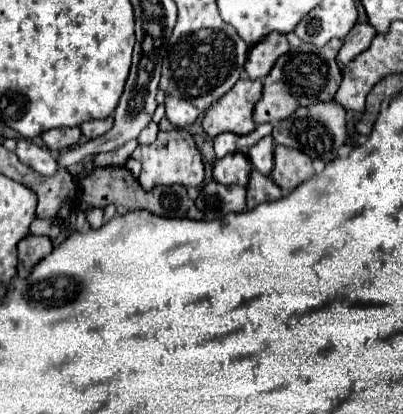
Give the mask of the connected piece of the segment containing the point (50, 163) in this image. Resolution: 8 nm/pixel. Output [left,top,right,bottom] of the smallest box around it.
[16,137,58,175]

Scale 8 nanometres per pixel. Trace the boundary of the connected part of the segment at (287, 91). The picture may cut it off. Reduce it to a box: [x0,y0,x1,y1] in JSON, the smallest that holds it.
[254,39,342,123]

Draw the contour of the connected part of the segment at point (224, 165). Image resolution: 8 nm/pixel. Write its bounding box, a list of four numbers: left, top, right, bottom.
[214,153,252,185]

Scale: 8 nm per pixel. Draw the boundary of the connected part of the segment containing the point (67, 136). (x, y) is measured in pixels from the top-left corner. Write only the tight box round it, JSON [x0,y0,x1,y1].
[42,127,80,151]

